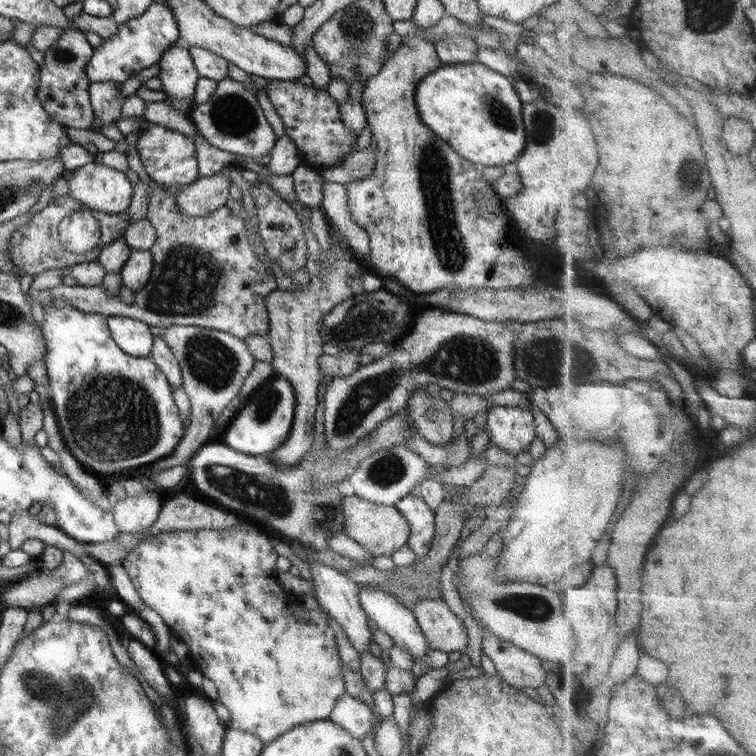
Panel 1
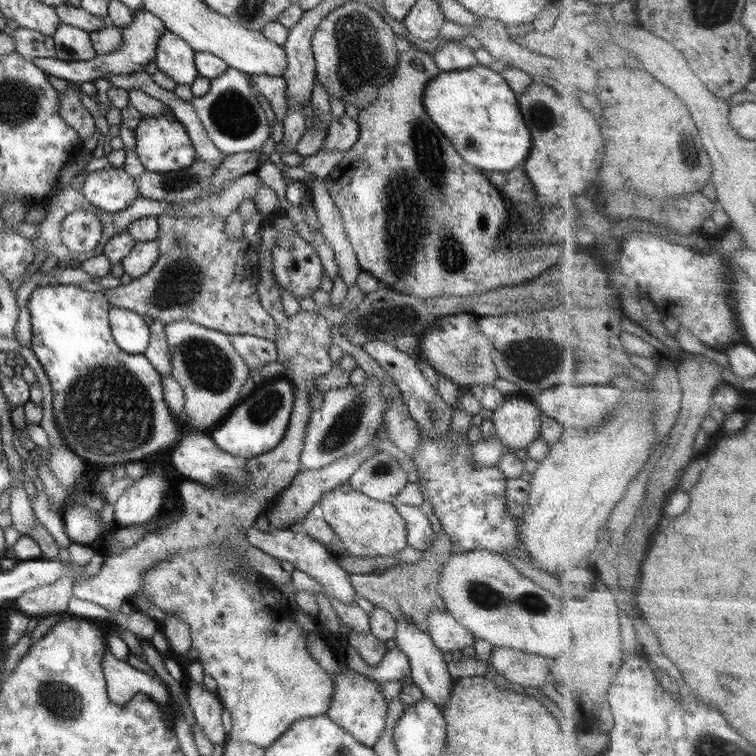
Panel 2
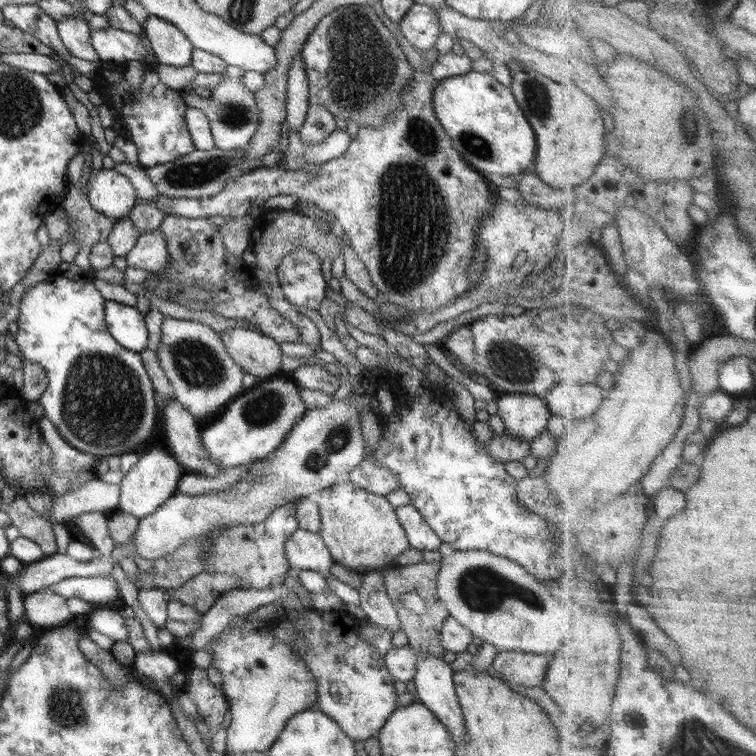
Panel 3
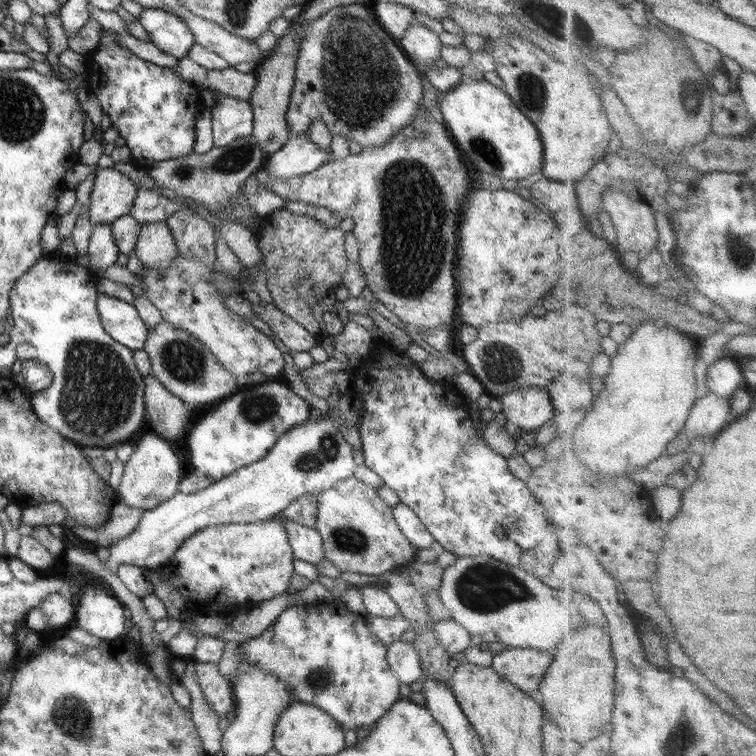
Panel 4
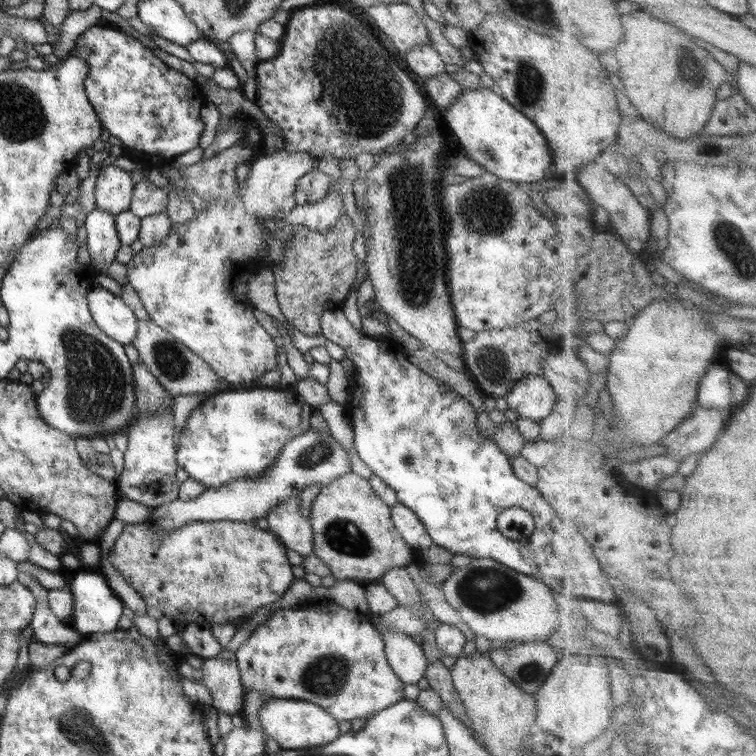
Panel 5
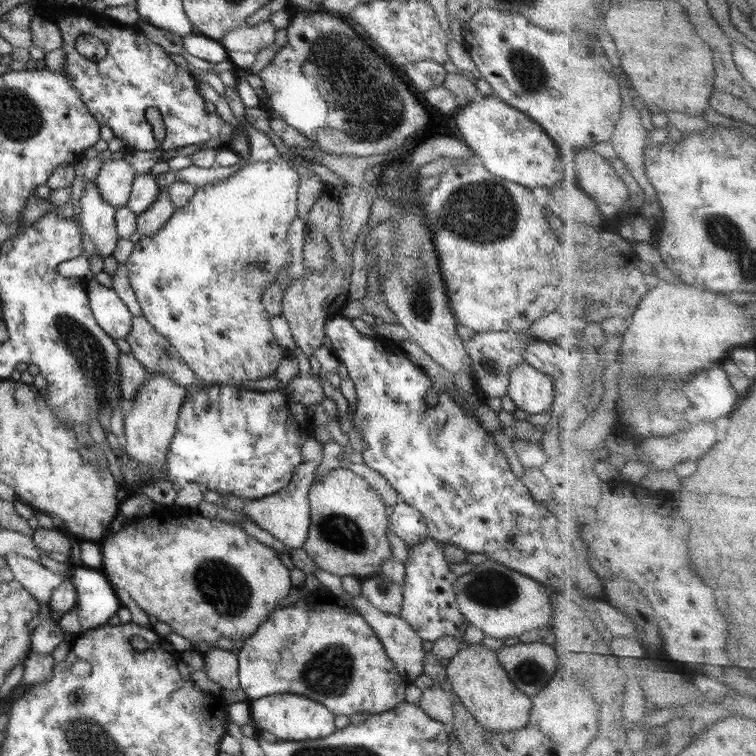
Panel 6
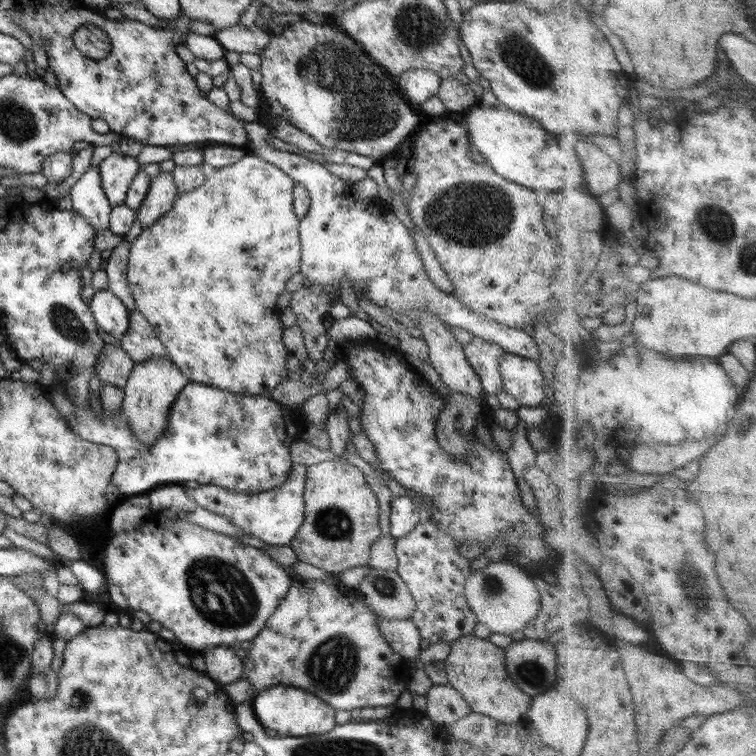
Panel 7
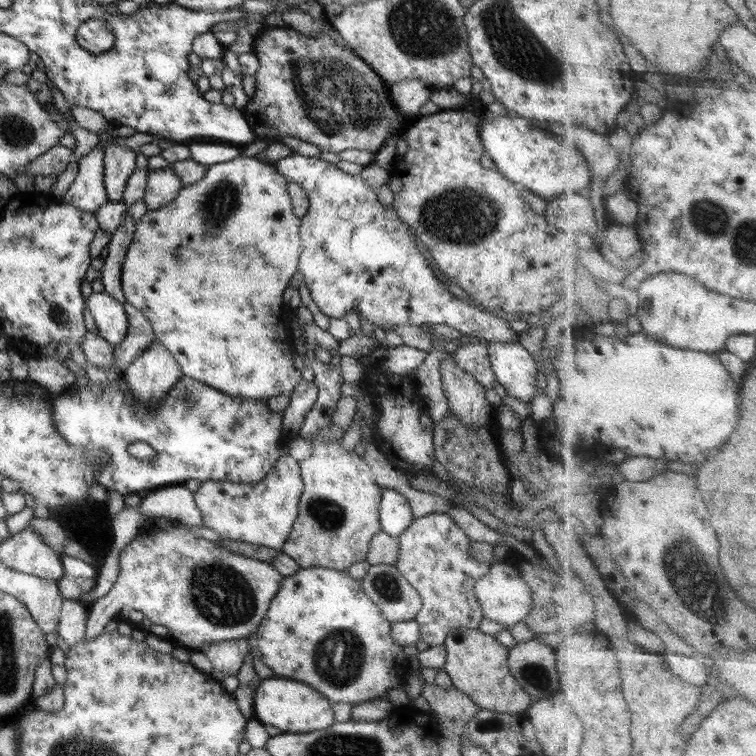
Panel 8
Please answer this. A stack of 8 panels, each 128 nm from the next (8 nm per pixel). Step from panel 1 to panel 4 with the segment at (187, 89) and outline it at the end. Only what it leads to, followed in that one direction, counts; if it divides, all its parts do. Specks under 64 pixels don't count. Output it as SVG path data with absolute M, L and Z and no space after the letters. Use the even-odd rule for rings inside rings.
M144 8L137 18L150 34L150 41L162 52L172 54L174 58L186 57L195 43L194 34L188 28L188 24L172 12L158 8Z

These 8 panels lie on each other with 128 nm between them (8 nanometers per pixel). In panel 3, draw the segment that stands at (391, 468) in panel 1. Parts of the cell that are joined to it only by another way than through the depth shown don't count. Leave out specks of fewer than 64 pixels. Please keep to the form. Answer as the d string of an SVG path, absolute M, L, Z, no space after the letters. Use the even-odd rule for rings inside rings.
M365 458L353 471L349 472L347 479L358 488L378 496L386 496L400 488L398 476L390 473L388 467L378 465L372 458Z

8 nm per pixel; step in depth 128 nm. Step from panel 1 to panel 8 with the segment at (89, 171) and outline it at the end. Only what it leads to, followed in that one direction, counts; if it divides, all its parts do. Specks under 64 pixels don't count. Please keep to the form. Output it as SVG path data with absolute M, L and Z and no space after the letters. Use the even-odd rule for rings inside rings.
M113 143L103 152L103 184L108 201L121 203L124 201L128 178L138 169L137 153Z

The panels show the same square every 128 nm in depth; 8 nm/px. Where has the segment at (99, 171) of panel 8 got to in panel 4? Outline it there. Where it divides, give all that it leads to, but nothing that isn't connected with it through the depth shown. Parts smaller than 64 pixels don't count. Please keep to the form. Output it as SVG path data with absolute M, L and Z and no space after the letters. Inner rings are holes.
M110 224L93 225L87 254L90 261L88 271L98 275L116 264L120 252L116 242L114 242Z

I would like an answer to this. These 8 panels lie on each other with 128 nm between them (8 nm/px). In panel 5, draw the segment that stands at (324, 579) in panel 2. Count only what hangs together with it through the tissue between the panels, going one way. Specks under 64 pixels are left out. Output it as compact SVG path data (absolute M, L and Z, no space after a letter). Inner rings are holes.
M300 494L288 498L286 502L272 508L264 518L268 521L268 529L288 548L303 557L312 554L312 530L308 518L302 516L300 510Z

